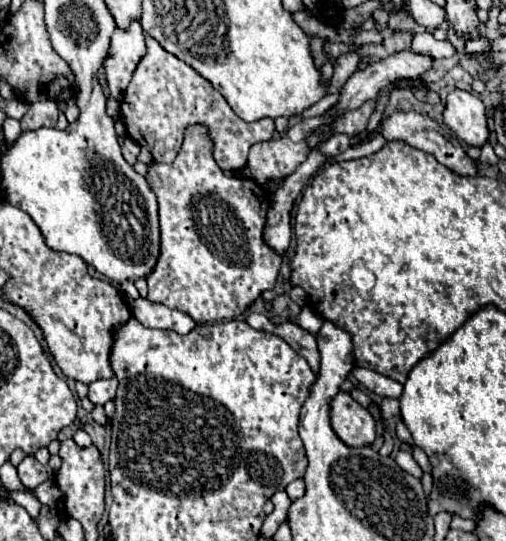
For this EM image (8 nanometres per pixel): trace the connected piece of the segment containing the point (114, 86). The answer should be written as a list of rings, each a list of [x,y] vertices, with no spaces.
[[[134,21],[128,29],[116,29],[110,51],[104,59],[104,77],[106,77],[106,95],[112,99],[120,99],[126,91],[126,85],[132,79],[136,65],[146,53],[144,31],[138,21]]]

